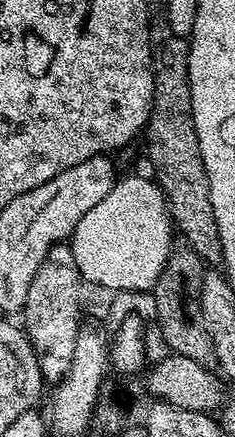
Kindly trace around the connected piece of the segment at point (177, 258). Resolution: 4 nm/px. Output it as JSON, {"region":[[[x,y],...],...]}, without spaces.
{"region":[[[189,247],[175,248],[166,260],[166,266],[154,284],[154,309],[158,312],[158,329],[166,340],[171,354],[179,353],[184,359],[196,359],[196,363],[210,367],[215,364],[212,339],[202,318],[204,295],[202,295],[202,272],[204,266]]]}

